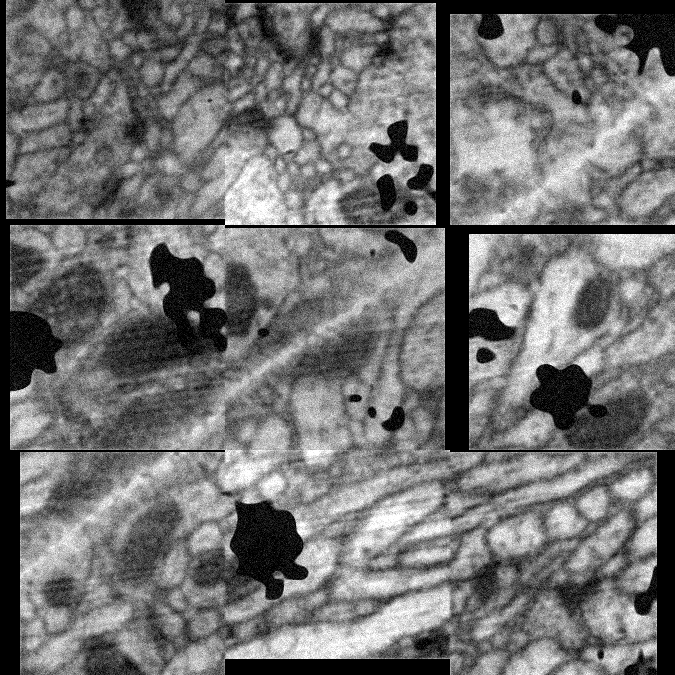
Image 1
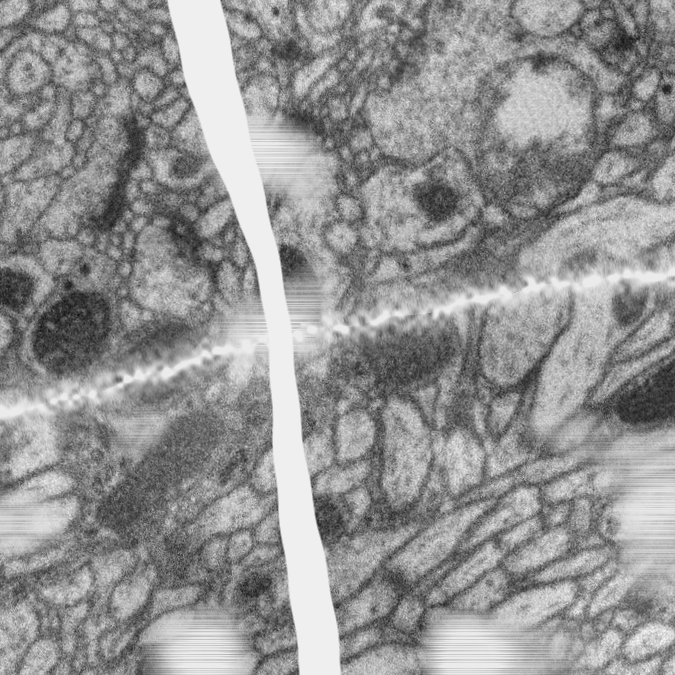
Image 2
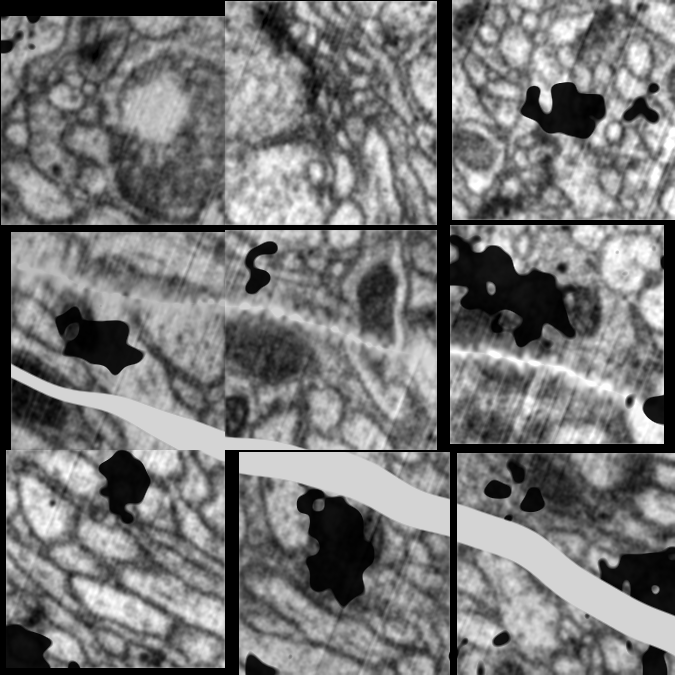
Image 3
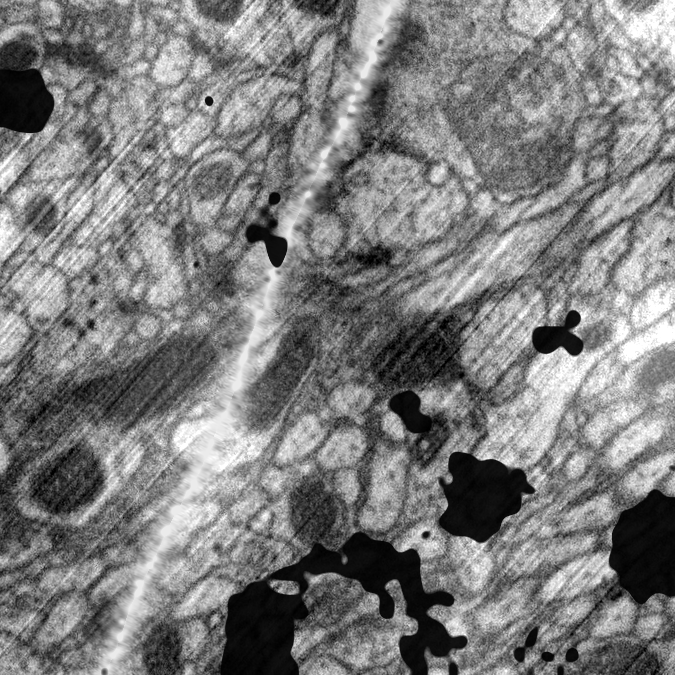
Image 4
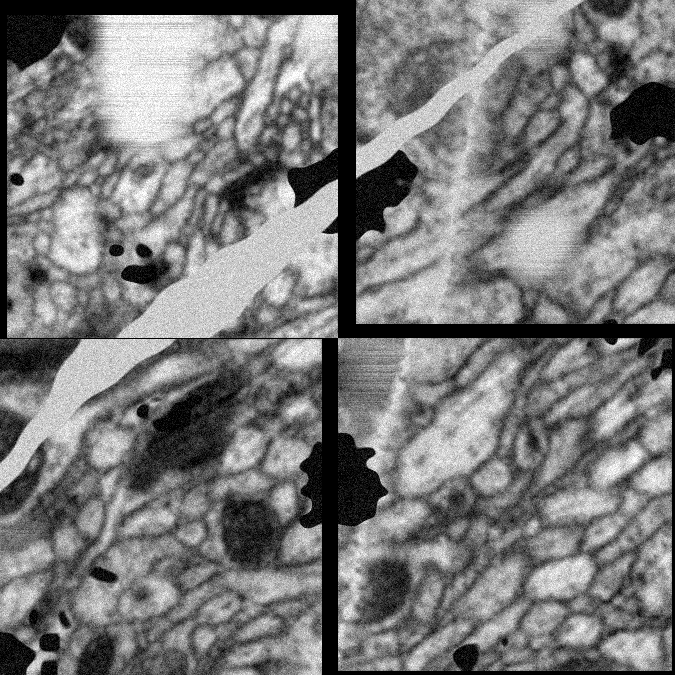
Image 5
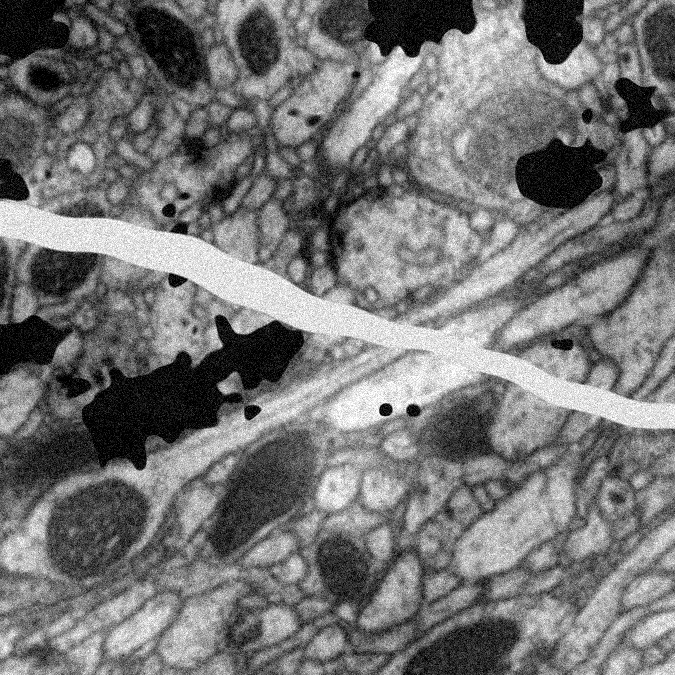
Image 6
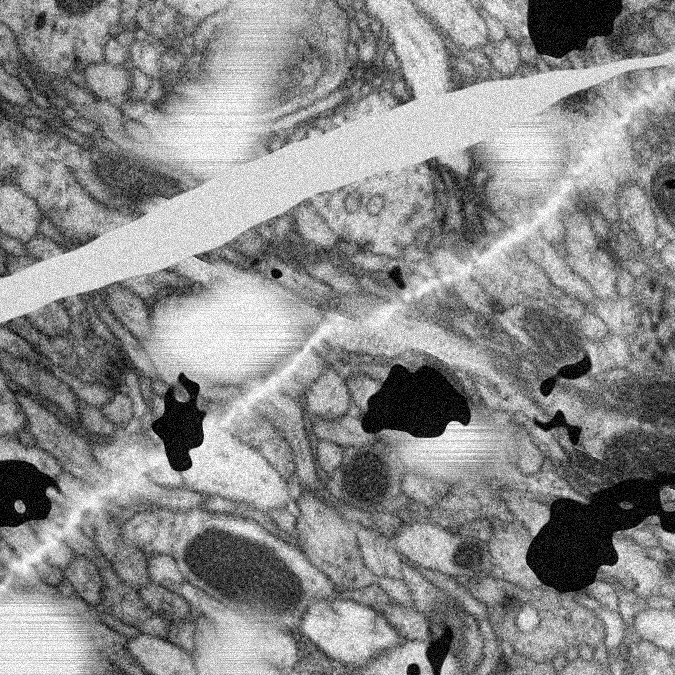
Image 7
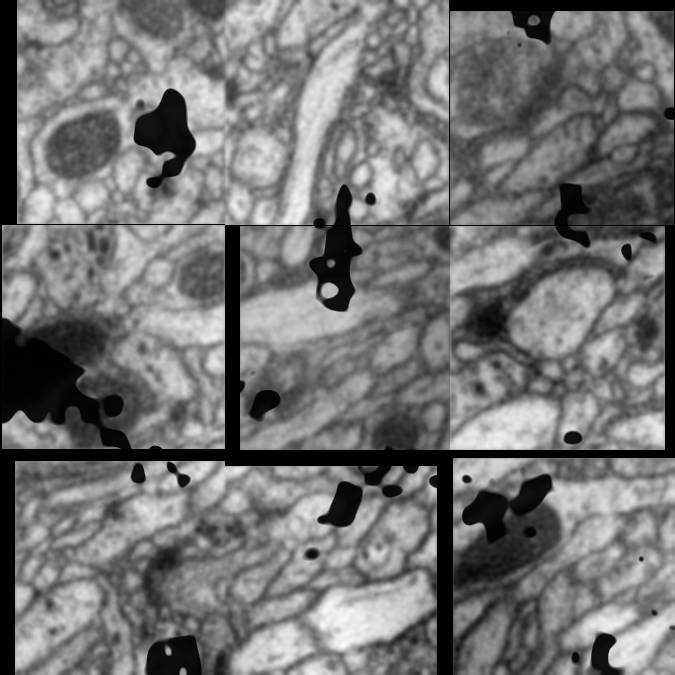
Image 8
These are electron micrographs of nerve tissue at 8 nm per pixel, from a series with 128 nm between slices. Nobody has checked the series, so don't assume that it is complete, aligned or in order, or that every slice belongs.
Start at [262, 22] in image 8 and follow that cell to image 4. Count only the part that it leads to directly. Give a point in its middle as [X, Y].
[230, 16]

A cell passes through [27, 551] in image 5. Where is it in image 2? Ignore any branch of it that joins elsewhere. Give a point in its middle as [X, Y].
[69, 592]

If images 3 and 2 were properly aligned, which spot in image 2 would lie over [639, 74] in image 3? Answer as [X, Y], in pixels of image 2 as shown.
[17, 97]

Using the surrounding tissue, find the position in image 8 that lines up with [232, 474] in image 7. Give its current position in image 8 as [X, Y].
[503, 438]

